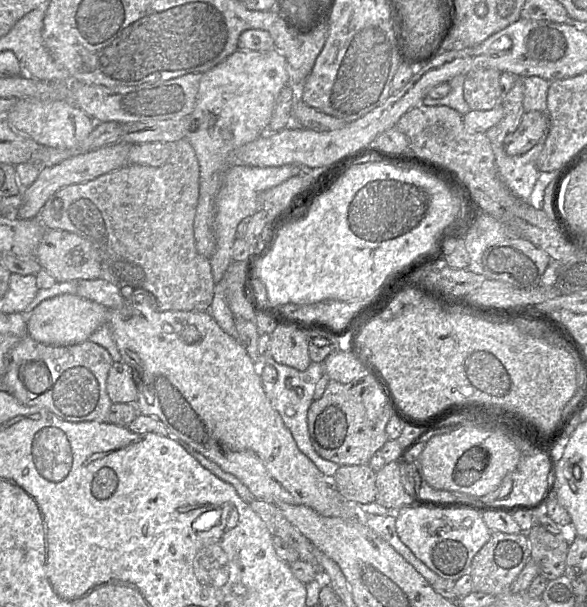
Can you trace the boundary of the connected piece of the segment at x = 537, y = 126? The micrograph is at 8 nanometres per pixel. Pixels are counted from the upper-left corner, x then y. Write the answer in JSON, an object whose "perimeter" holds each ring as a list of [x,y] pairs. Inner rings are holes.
{"perimeter":[[[539,111],[524,112],[520,123],[516,130],[511,134],[508,134],[503,141],[503,149],[509,156],[522,155],[529,151],[534,145],[536,145],[544,134],[547,134],[549,130],[549,117],[547,114]]]}

